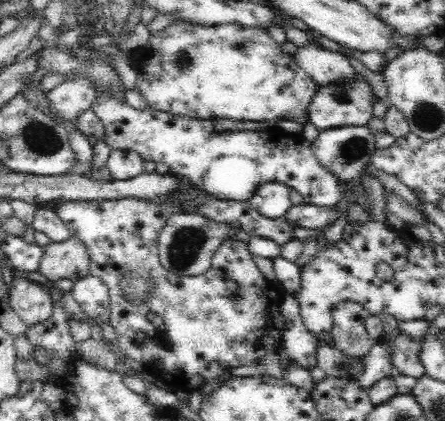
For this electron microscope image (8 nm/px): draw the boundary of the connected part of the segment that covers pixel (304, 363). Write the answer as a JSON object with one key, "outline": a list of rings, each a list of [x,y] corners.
{"outline":[[[285,293],[281,302],[281,313],[285,317],[282,344],[293,364],[311,370],[317,366],[318,340],[304,325],[299,311],[299,301],[291,293]]]}

